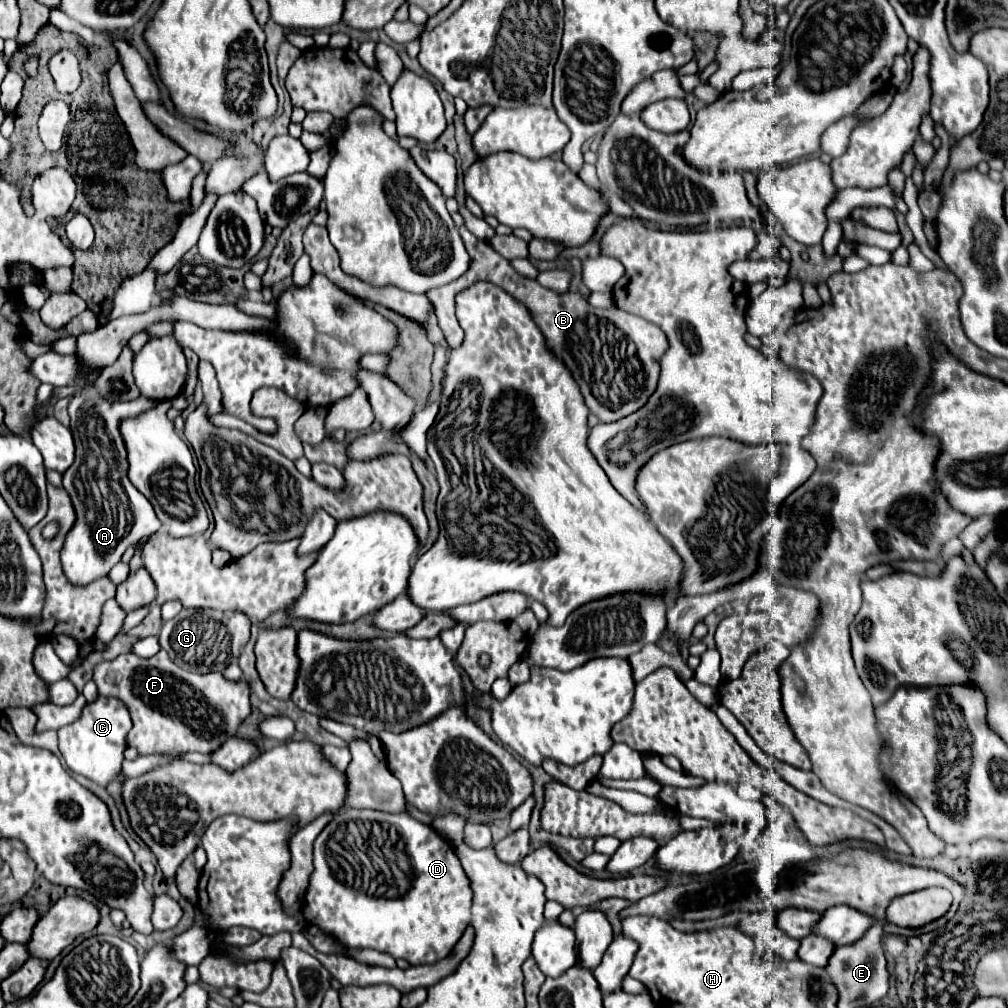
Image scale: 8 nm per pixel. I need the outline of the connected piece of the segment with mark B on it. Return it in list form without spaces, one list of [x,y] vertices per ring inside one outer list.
[[[460,227],[460,237],[470,255],[470,271],[466,271],[462,279],[456,279],[446,287],[436,287],[434,291],[426,293],[434,305],[438,325],[450,347],[458,347],[464,339],[464,331],[454,315],[454,295],[474,281],[490,281],[514,295],[518,301],[526,303],[526,307],[530,307],[534,321],[546,335],[548,347],[566,363],[566,367],[580,385],[588,409],[598,415],[602,423],[618,421],[634,413],[648,401],[658,383],[660,357],[668,349],[668,339],[660,327],[618,307],[592,307],[588,299],[580,293],[558,293],[546,289],[534,279],[516,273],[508,259],[498,255],[486,241],[474,237],[466,227]]]

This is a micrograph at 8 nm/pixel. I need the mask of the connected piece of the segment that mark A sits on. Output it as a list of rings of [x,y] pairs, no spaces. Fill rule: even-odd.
[[[96,375],[72,397],[68,407],[72,421],[70,429],[76,441],[76,461],[62,475],[62,485],[72,499],[76,521],[64,539],[60,559],[64,575],[74,585],[88,585],[94,579],[106,577],[110,569],[120,563],[128,547],[136,547],[142,537],[152,535],[162,527],[150,501],[128,481],[126,449],[118,431],[122,419],[136,417],[156,403],[148,399],[148,405],[114,405],[96,393],[94,381]],[[96,487],[100,487],[100,493],[96,493]]]

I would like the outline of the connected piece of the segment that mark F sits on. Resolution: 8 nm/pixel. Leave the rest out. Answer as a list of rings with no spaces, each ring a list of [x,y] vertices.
[[[162,649],[158,655],[144,659],[136,653],[118,655],[112,661],[102,661],[94,667],[94,681],[98,685],[98,691],[102,697],[116,697],[130,707],[130,717],[134,727],[128,733],[128,745],[136,747],[140,755],[148,753],[188,753],[188,751],[200,751],[210,753],[218,749],[226,739],[230,739],[238,725],[250,715],[250,689],[244,681],[226,681],[220,673],[190,673],[180,669],[168,653]]]

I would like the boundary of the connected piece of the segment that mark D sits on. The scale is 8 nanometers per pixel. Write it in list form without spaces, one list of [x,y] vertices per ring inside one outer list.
[[[344,809],[332,817],[332,821],[322,829],[314,843],[314,871],[310,873],[308,889],[304,895],[304,907],[302,915],[308,925],[316,925],[324,935],[336,939],[340,947],[350,947],[350,949],[374,949],[382,951],[388,955],[394,955],[394,959],[404,959],[410,965],[426,965],[426,963],[436,963],[450,955],[458,939],[462,937],[466,925],[470,925],[470,907],[472,907],[472,889],[466,873],[462,871],[460,859],[456,855],[456,849],[452,843],[444,843],[442,835],[434,831],[432,827],[416,821],[410,815],[404,813],[384,813],[384,811],[374,811],[374,809]]]

